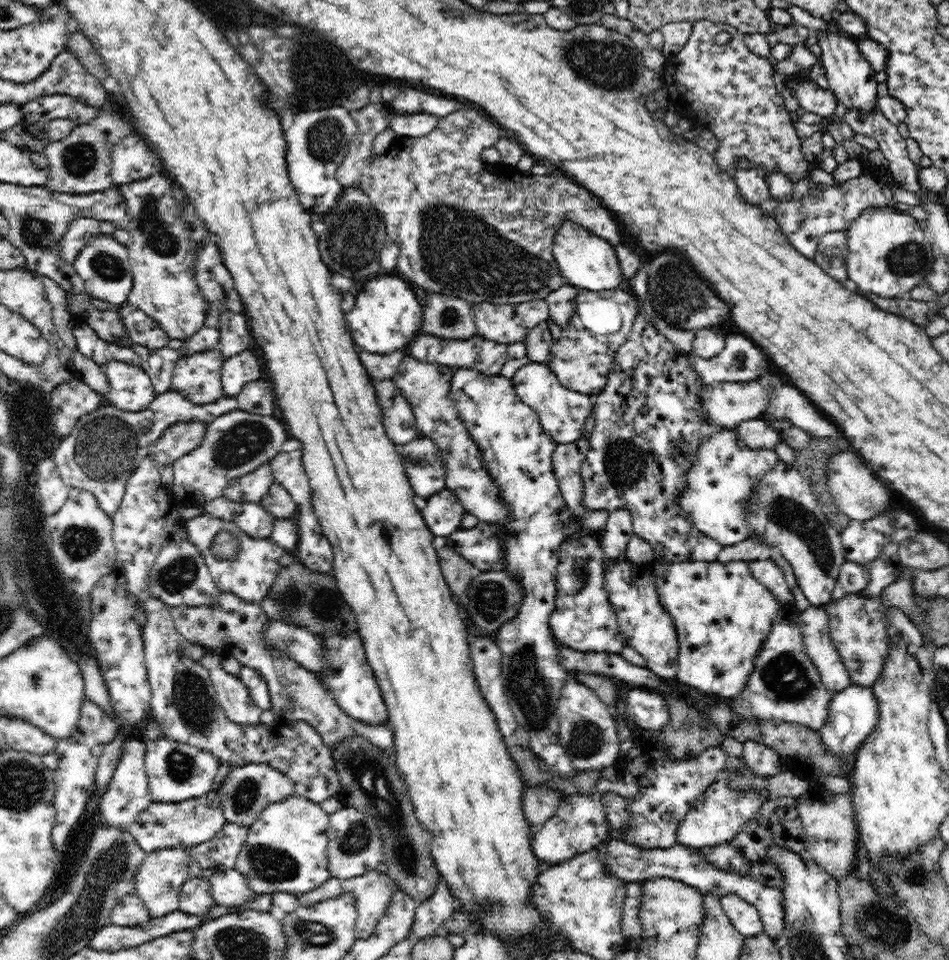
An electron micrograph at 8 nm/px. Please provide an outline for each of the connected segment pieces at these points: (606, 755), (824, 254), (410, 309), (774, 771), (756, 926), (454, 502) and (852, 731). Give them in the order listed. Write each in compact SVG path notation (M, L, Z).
M572 676L564 682L558 703L559 739L573 766L577 770L599 771L613 766L620 758L621 740L610 706L600 700L595 690L578 682Z
M844 231L828 232L818 240L816 254L813 260L833 279L840 281L848 279L845 268L845 256L848 255L847 236Z
M392 272L362 285L355 296L354 308L345 313L345 322L348 322L352 340L358 349L370 354L407 351L408 344L421 333L423 323L423 305L416 300L410 286L413 285Z
M746 741L742 743L742 752L745 763L755 774L770 777L784 772L781 755L766 745Z
M726 894L720 898L720 907L728 916L732 927L746 937L763 934L763 923L757 909L750 903L742 900L737 894Z
M445 489L428 497L427 502L420 513L432 534L445 537L462 528L462 516L467 511L450 490Z
M852 685L840 692L833 693L830 705L828 722L818 730L827 752L845 757L854 754L857 748L866 740L866 737L876 728L880 717L879 702L876 701L871 687Z

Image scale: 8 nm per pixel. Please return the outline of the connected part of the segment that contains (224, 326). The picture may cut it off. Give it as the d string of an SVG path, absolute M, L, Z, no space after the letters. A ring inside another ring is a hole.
M226 310L219 316L218 327L220 338L213 350L220 352L225 359L248 350L254 344L254 337L244 312L234 313Z

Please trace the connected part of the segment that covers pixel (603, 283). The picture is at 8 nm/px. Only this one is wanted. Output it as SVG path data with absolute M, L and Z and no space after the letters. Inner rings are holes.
M565 222L556 232L553 257L558 263L561 275L578 289L588 289L592 292L616 290L622 286L625 279L614 247L607 240L586 231L584 227L574 225L574 222Z

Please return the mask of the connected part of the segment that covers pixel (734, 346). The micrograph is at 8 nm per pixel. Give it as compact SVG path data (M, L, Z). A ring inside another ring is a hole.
M727 334L724 348L710 360L693 357L702 381L740 382L756 380L766 372L766 354L752 340L740 334Z

